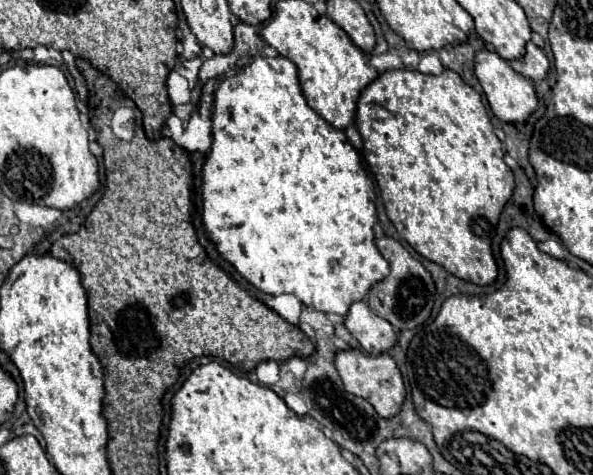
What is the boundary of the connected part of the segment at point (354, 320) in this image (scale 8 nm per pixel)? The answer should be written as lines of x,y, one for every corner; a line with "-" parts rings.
365,301
351,305
345,317
345,327
357,337
369,355
381,355
397,345
397,333
391,323
375,315

